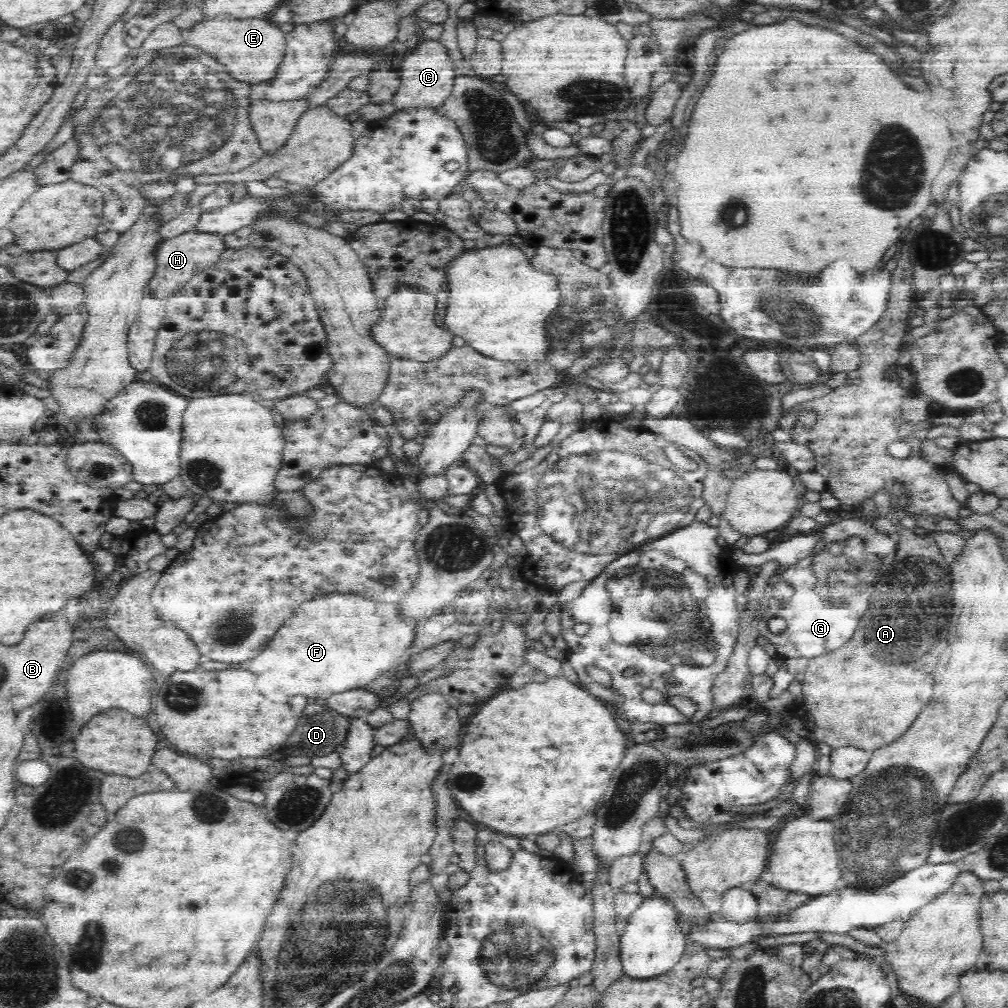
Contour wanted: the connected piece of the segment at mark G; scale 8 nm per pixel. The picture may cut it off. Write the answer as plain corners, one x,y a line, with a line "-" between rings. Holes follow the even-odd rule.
848,516
842,520
818,525
812,533
816,536
812,555
791,564
781,574
771,576
770,582
782,579
792,584
792,598
787,600
788,604
780,605
765,594
764,598
768,598
769,605
756,624
759,633
768,638
780,658
812,658
822,651
845,643
854,634
858,620
866,610
866,596
872,594
872,580
880,580
880,576
887,570
886,566
892,563
898,548
899,533
890,534
880,530
870,516
-
776,616
787,622
787,629
782,634
774,634
767,627
767,621

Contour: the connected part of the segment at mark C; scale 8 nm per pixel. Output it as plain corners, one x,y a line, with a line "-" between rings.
436,38
416,43
410,46
406,55
397,60
397,67
401,81
398,92
395,92
392,98
396,110
416,105
442,108
444,99
451,93
457,77
456,64
446,44

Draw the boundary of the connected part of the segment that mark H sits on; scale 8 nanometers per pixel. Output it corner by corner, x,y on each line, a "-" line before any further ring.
191,231
170,238
170,240
161,241
155,250
157,266
154,276
148,281
148,293
159,298
167,298
175,292
180,292
180,289
188,284
196,273
211,268
226,249
223,236
218,233

